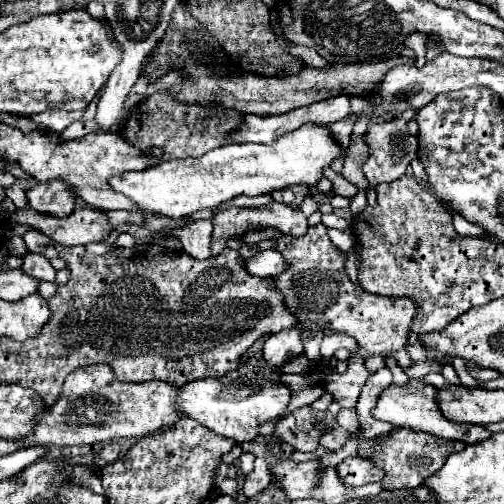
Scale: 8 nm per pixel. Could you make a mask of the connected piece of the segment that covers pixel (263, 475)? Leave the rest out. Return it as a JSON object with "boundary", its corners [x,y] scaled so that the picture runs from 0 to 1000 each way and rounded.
{"boundary":[[[508,905],[508,921],[504,921],[504,937],[488,944],[480,976],[488,988],[504,988],[516,976],[528,976],[536,968],[536,937],[532,937],[532,917],[524,905]]]}

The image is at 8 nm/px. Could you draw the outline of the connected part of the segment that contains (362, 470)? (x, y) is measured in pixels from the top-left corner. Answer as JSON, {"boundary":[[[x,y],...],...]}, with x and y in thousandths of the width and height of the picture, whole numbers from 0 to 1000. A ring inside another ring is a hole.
{"boundary":[[[710,905],[687,909],[683,917],[675,917],[667,925],[667,937],[687,964],[722,964],[734,956],[754,956],[762,948],[754,929],[746,929],[734,913],[710,909]]]}

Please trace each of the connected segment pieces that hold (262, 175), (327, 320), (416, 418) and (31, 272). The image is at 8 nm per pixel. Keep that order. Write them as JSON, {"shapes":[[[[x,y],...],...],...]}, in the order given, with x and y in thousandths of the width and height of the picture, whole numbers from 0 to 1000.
{"shapes":[[[[603,246],[591,258],[560,266],[544,286],[456,286],[456,290],[437,290],[429,298],[409,302],[397,313],[365,313],[365,317],[333,317],[298,333],[286,333],[278,341],[254,341],[238,349],[222,349],[214,357],[214,369],[226,381],[242,381],[250,393],[258,393],[270,413],[286,425],[313,425],[329,429],[341,437],[377,429],[393,417],[417,417],[437,409],[440,401],[452,401],[476,385],[488,389],[512,389],[512,385],[536,385],[544,377],[579,369],[579,365],[611,365],[623,369],[639,353],[639,333],[655,329],[659,317],[667,317],[683,298],[667,286],[659,274],[651,250],[623,250],[623,246]]],[[[643,444],[615,448],[607,468],[544,472],[544,496],[567,516],[567,536],[544,548],[544,571],[563,587],[563,607],[603,651],[635,643],[639,655],[679,659],[698,667],[726,702],[766,706],[770,698],[798,694],[813,667],[813,643],[825,627],[825,603],[810,591],[766,591],[730,583],[694,556],[683,536],[687,504],[675,500],[651,472]]],[[[810,754],[806,762],[790,766],[790,762],[774,762],[746,798],[746,810],[738,813],[738,825],[746,833],[766,833],[778,837],[786,845],[810,845],[810,849],[825,849],[825,857],[849,857],[873,869],[897,869],[897,873],[913,873],[913,877],[948,877],[972,865],[972,857],[964,849],[940,845],[940,841],[897,841],[893,833],[881,833],[881,825],[873,825],[873,810],[865,810],[865,778],[853,762],[837,758],[837,754]]],[[[63,500],[52,504],[52,508],[48,508],[44,536],[48,536],[56,548],[79,556],[79,560],[107,560],[107,552],[111,552],[111,536],[107,536],[103,524],[95,520],[95,512],[87,512],[83,504],[63,504]]]]}

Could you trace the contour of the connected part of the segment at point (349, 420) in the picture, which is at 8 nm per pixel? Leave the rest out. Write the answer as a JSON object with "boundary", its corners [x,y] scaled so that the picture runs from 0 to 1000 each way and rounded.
{"boundary":[[[683,810],[667,825],[667,841],[647,857],[710,857],[710,825],[702,810]]]}

